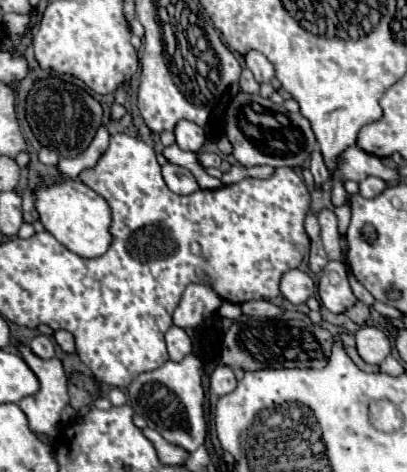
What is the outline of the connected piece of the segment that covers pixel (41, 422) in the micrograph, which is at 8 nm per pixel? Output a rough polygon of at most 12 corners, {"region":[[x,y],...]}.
{"region":[[27,345],[21,357],[39,391],[19,401],[29,427],[55,435],[69,403],[67,375],[57,357],[41,359]]}

